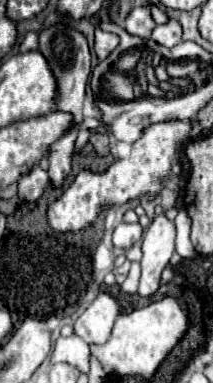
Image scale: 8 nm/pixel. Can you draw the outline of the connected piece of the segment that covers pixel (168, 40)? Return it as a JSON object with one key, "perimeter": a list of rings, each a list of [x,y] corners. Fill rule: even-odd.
{"perimeter":[[[173,19],[165,25],[157,25],[151,33],[151,39],[163,47],[175,47],[181,41],[181,25]]]}

